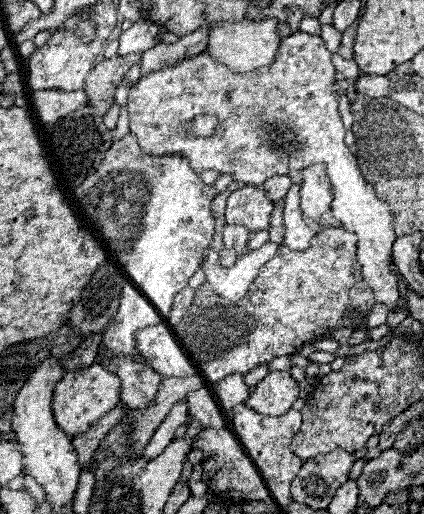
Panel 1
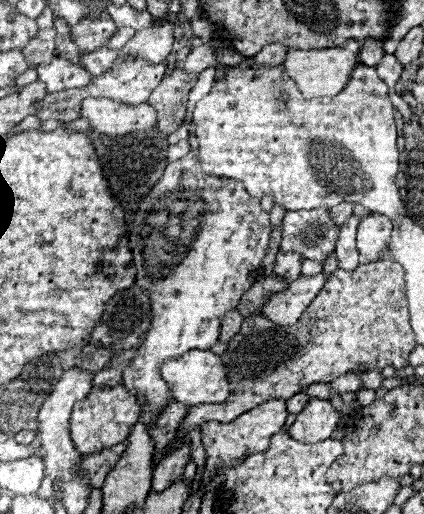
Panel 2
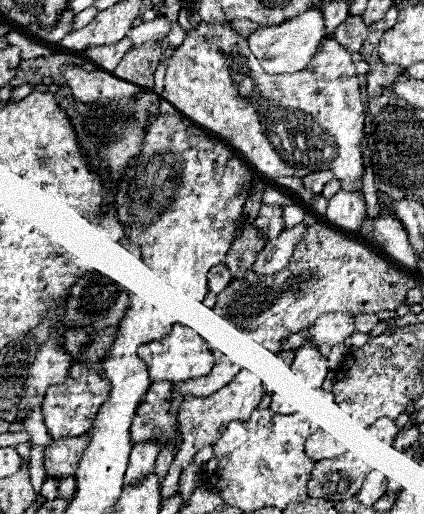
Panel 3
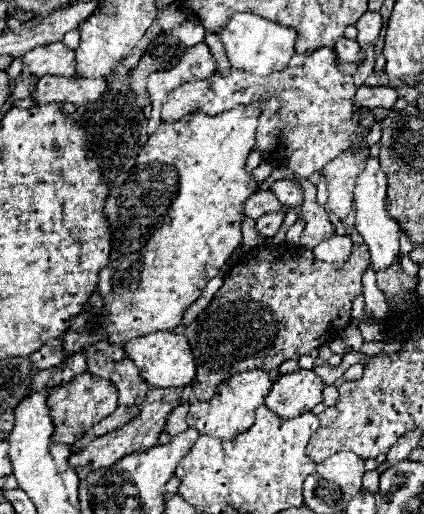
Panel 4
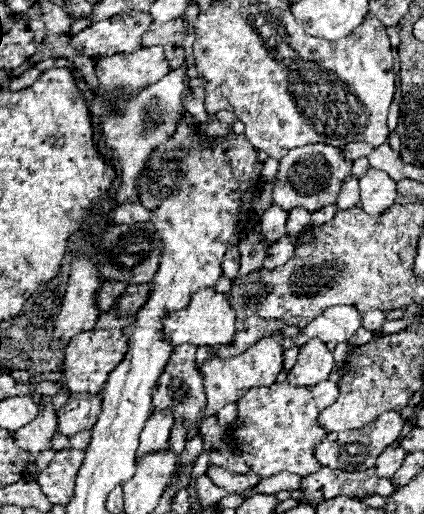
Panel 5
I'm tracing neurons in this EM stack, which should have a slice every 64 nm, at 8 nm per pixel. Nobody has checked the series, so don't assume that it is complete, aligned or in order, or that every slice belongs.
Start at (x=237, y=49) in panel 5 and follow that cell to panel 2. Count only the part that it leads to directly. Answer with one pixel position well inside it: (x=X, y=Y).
(x=313, y=154)

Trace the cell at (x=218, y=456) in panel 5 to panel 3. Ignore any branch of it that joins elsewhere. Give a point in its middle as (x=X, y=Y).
(x=205, y=500)

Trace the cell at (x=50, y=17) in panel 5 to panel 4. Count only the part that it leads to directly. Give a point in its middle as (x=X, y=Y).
(x=55, y=59)

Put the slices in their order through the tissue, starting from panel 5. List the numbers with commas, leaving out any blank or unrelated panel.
5, 3, 2, 1, 4

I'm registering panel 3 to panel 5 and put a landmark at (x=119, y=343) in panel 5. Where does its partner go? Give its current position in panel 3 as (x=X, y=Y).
(x=97, y=385)

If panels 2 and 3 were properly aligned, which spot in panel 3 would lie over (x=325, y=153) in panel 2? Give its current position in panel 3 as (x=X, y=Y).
(x=289, y=128)

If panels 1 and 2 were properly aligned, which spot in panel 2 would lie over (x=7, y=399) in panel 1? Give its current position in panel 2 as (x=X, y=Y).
(x=28, y=415)

